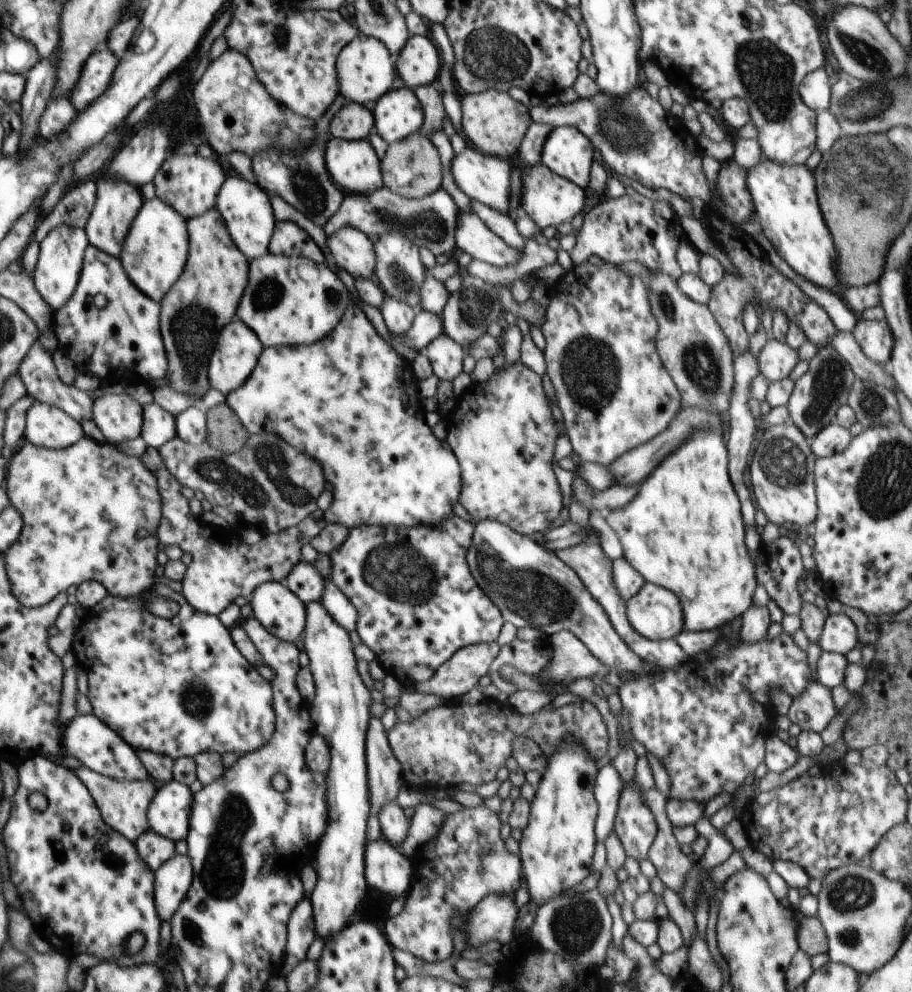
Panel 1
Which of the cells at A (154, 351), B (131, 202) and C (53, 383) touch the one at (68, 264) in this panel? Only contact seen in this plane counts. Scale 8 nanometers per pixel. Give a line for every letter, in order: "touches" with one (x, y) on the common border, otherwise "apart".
A: touches (77, 280)
B: touches (86, 236)
C: apart

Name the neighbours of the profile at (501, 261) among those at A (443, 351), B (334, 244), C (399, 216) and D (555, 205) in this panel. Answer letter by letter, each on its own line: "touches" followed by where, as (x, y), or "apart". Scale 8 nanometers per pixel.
A: apart
B: apart
C: touches (456, 229)
D: apart

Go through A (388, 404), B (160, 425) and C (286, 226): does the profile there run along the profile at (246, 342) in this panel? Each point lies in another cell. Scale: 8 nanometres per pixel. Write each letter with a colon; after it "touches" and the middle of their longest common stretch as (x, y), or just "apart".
A: touches (250, 373)
B: apart
C: apart

